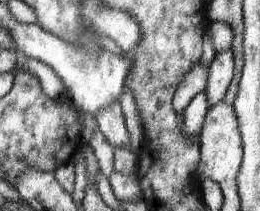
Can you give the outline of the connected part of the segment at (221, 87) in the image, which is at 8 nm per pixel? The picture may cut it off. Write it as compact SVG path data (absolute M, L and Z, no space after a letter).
M231 47L223 52L216 52L211 66L209 66L209 76L203 94L207 96L207 106L213 108L223 101L231 84L235 70L235 58Z

